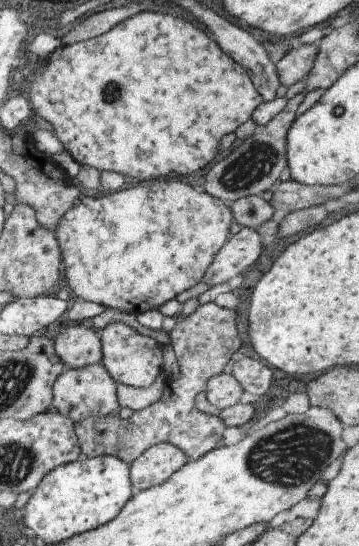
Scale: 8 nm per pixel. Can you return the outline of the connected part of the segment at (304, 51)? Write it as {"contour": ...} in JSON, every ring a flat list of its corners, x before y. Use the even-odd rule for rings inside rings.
{"contour":[[317,43,289,46,285,55,275,64,275,72,283,86,291,86,311,70,317,54]]}

